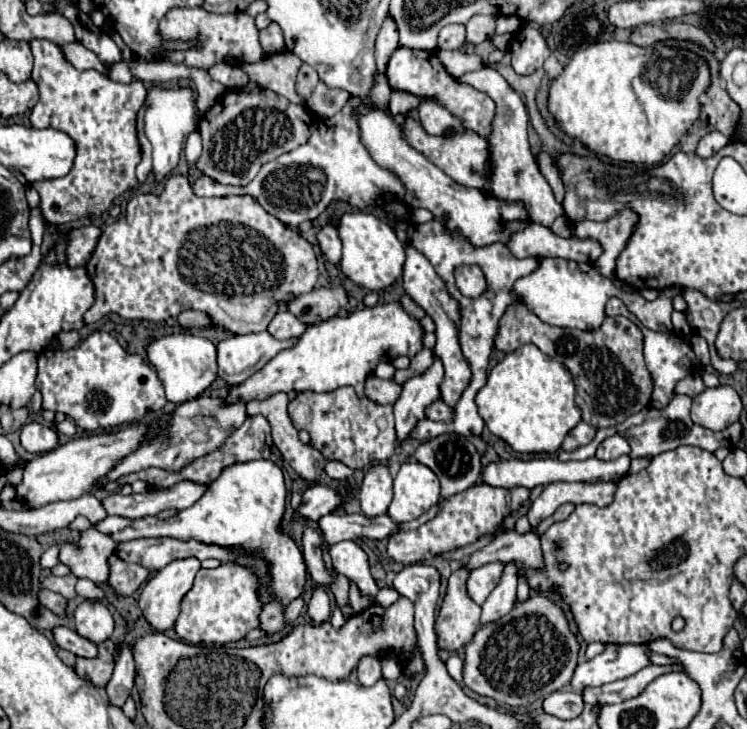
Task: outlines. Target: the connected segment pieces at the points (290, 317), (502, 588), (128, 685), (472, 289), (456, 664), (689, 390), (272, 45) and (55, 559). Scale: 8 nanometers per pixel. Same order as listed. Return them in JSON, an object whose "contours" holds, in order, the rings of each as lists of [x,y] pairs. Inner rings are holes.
{"contours":[[[[281,310],[271,320],[267,332],[279,340],[287,340],[287,338],[299,338],[305,332],[305,328],[307,324],[303,324],[295,314],[291,314],[289,310]]],[[[507,562],[499,584],[493,588],[493,592],[489,594],[489,598],[483,604],[481,624],[499,620],[499,616],[503,616],[503,612],[509,612],[515,604],[515,596],[517,596],[517,564]]],[[[127,648],[121,650],[121,654],[115,660],[113,676],[105,688],[111,704],[119,706],[119,708],[131,696],[131,690],[135,686],[135,662],[133,662],[133,656],[129,656],[129,654],[131,652]]],[[[459,266],[455,268],[455,280],[463,296],[479,296],[485,290],[485,276],[479,266]]],[[[451,654],[449,656],[449,660],[445,662],[447,664],[447,670],[449,670],[449,674],[451,674],[451,678],[453,680],[457,680],[457,682],[461,682],[461,670],[463,670],[463,660],[457,656],[457,654]]],[[[695,374],[695,376],[687,376],[687,378],[683,378],[677,386],[675,386],[675,394],[685,394],[685,396],[697,396],[699,392],[703,392],[705,390],[705,384],[703,384],[703,380],[701,380],[701,376],[699,374]]],[[[269,24],[265,30],[261,30],[261,44],[263,44],[263,50],[267,54],[277,54],[285,48],[285,42],[283,42],[283,32],[277,24]]],[[[53,544],[51,548],[47,548],[47,552],[41,556],[41,566],[47,570],[57,566],[59,564],[59,550],[61,550],[61,544]]]]}

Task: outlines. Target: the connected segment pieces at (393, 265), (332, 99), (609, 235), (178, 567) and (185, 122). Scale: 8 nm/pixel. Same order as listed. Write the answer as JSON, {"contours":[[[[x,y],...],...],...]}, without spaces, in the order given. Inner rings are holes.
{"contours":[[[[353,212],[353,214],[343,214],[337,230],[343,242],[341,270],[349,280],[353,280],[357,286],[375,292],[389,288],[397,282],[397,278],[403,274],[403,264],[405,264],[405,242],[397,238],[397,234],[389,224],[381,222],[373,214]]],[[[319,82],[311,94],[311,98],[307,100],[307,106],[309,110],[321,118],[321,120],[327,120],[331,116],[335,116],[349,100],[349,92],[347,90],[341,90],[341,88],[329,88],[327,84]]],[[[631,208],[619,210],[605,222],[571,222],[571,232],[579,238],[595,238],[603,244],[603,256],[595,262],[595,270],[607,278],[615,274],[617,258],[627,246],[639,216]]],[[[195,558],[173,560],[171,564],[167,564],[163,570],[157,570],[147,580],[147,584],[139,596],[139,608],[141,608],[143,616],[147,618],[147,622],[153,626],[153,630],[165,632],[165,630],[175,628],[175,622],[179,618],[179,612],[181,612],[181,600],[193,588],[193,580],[195,580],[195,574],[199,572],[199,568],[201,568],[201,562]]],[[[159,88],[147,90],[145,98],[145,134],[153,146],[153,172],[157,180],[163,180],[179,162],[185,136],[197,130],[199,108],[195,102],[195,92],[191,88]]]]}

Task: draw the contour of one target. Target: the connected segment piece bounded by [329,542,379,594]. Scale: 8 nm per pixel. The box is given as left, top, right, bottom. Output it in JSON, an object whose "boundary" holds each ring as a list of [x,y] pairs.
{"boundary":[[[339,542],[329,548],[333,568],[347,576],[351,582],[359,586],[363,594],[377,594],[379,588],[371,576],[371,566],[365,550],[355,542]]]}

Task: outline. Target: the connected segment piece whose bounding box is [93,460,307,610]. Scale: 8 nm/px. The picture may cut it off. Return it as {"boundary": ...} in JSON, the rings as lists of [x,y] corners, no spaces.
{"boundary":[[[251,460],[247,464],[233,464],[223,470],[219,480],[211,482],[209,490],[191,508],[177,512],[173,518],[161,522],[159,518],[123,518],[107,516],[93,524],[99,532],[111,536],[115,542],[127,542],[135,538],[175,538],[175,540],[197,540],[203,544],[217,544],[223,548],[235,548],[243,554],[257,554],[269,564],[269,594],[279,600],[283,610],[291,600],[303,596],[307,582],[307,564],[303,550],[297,542],[281,530],[281,520],[285,514],[285,482],[283,472],[271,460]]]}

